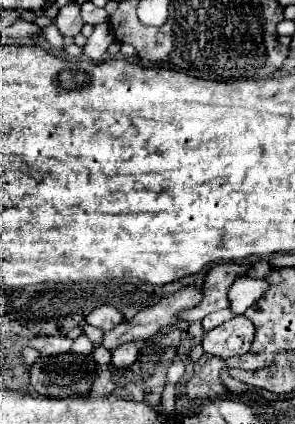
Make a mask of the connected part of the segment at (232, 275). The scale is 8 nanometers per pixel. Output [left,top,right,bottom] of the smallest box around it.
[179,262,241,322]

